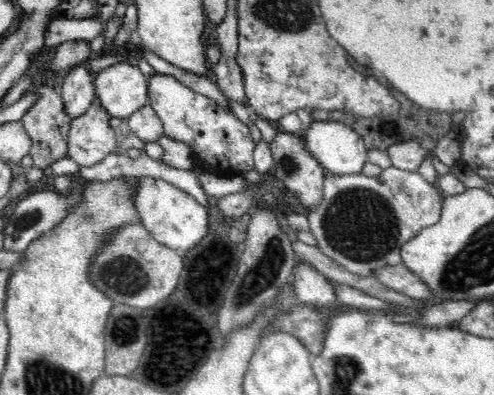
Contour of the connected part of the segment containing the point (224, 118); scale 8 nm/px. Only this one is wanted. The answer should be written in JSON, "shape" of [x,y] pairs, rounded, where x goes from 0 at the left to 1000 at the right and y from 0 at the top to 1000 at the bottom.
{"shape":[[[318,185],[302,195],[300,248],[300,263],[330,309],[336,347],[377,362],[391,377],[391,423],[429,438],[514,425],[512,377],[518,362],[508,347],[506,319],[492,314],[468,278],[391,230],[350,192]]]}

